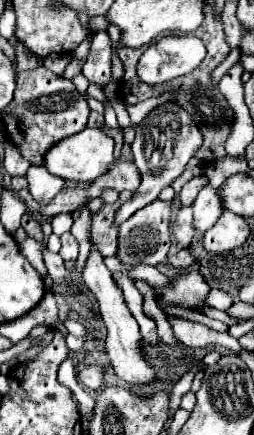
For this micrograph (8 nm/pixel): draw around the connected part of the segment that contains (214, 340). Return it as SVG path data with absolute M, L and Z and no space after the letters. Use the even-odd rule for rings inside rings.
M166 318L172 326L174 336L190 348L206 348L206 346L224 346L234 352L234 344L238 344L236 338L232 338L228 332L214 332L206 328L204 324L194 324L188 320L178 320L178 318Z

